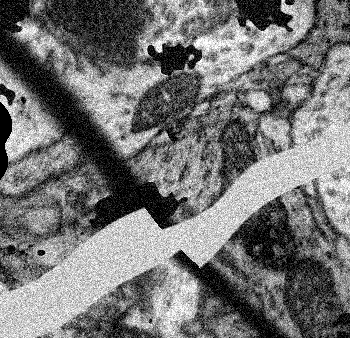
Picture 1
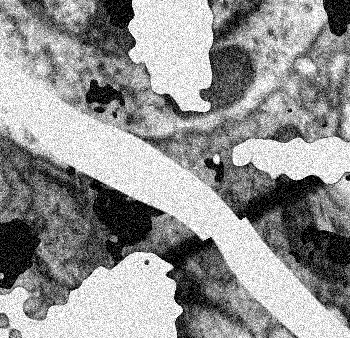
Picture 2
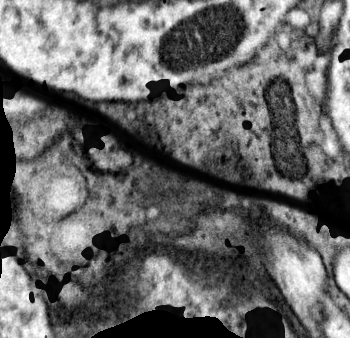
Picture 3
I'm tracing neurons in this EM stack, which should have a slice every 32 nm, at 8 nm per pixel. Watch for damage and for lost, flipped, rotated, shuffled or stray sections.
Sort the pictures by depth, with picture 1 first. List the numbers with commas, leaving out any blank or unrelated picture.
1, 3, 2

